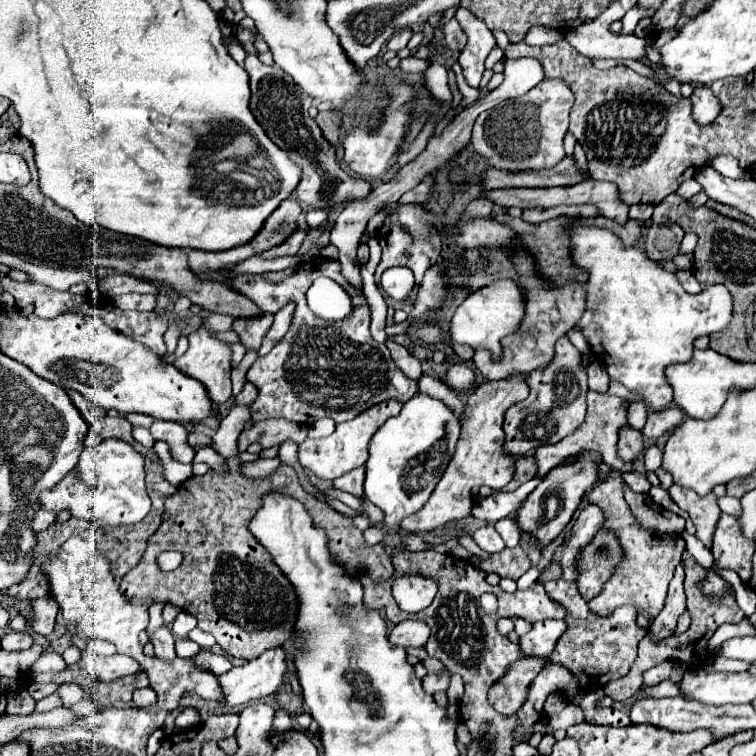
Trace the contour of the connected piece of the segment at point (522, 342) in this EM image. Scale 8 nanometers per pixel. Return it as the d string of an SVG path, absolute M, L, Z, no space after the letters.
M520 252L520 256L514 256L516 270L520 272L520 282L528 288L528 302L526 302L526 314L520 322L520 330L516 330L512 336L506 336L502 340L504 352L500 360L492 360L492 352L484 348L474 350L474 366L488 378L488 380L504 380L512 378L516 374L530 374L536 368L546 368L552 362L554 356L554 342L562 338L584 314L586 306L586 284L566 284L564 288L556 290L544 284L544 280L536 274L536 264L530 254Z

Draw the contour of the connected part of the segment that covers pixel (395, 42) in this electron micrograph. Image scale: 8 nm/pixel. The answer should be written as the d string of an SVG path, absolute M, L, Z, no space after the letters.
M402 28L402 30L398 30L398 32L390 38L388 48L394 50L394 52L398 52L398 50L406 48L406 44L408 44L410 38L412 38L412 30L410 30L410 28Z

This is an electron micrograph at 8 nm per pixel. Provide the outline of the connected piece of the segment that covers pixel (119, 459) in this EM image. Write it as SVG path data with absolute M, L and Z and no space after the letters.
M102 440L94 448L84 448L76 468L54 488L40 494L38 504L50 512L68 510L70 516L92 522L96 528L136 524L150 512L150 498L144 486L144 460L122 440Z

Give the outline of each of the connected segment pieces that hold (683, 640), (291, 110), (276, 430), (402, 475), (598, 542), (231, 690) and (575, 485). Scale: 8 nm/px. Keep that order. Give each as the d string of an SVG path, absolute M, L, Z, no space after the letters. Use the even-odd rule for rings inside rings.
M682 554L682 562L684 562L684 572L686 572L686 578L684 578L684 588L686 588L686 604L688 604L688 612L692 616L692 624L690 628L684 632L684 634L678 634L678 636L670 636L668 640L662 640L660 644L654 644L648 636L638 644L638 658L634 660L630 672L620 678L620 680L612 680L604 686L604 694L610 696L612 700L628 700L632 698L634 694L638 694L642 690L642 674L660 664L660 662L680 662L680 664L688 664L690 668L694 666L702 666L706 664L706 660L712 656L710 650L708 650L708 640L712 638L712 634L716 632L716 626L722 626L722 622L738 622L744 618L744 612L738 608L736 604L736 598L734 598L734 588L726 590L722 596L706 596L702 594L700 590L700 584L702 580L706 578L706 570L692 558L692 554Z
M248 54L244 62L244 70L250 74L250 110L258 124L266 130L268 138L276 142L286 154L302 166L302 180L296 188L296 198L300 202L310 204L312 208L334 208L340 202L354 202L366 198L370 190L370 182L362 178L350 178L336 162L334 146L322 136L314 118L310 118L308 108L312 98L294 84L294 80L280 70L278 66L264 66L256 54Z
M268 418L256 422L250 430L242 430L238 436L238 452L244 452L252 442L258 442L262 449L281 445L285 440L301 444L308 436L308 426L290 422L284 418ZM265 436L269 436L266 440ZM278 436L278 443L277 443Z
M428 394L414 396L402 406L400 414L386 420L386 424L372 436L368 444L368 460L364 494L384 510L386 528L398 530L400 522L418 512L434 492L440 476L444 474L460 436L460 422L450 408Z
M600 530L592 542L582 550L578 558L578 590L582 598L588 602L600 592L608 578L594 578L594 576L612 576L614 566L622 560L622 548L612 532Z
M282 648L268 650L252 662L234 666L226 674L218 676L220 688L224 692L224 700L220 700L220 706L236 708L252 700L266 698L278 690L284 674L286 660Z
M582 452L578 462L560 464L554 470L550 470L548 476L528 494L524 504L518 508L516 522L518 522L520 534L532 534L536 542L542 548L546 548L568 526L584 492L598 482L598 470L596 470L598 462L600 462L600 456L596 452Z

